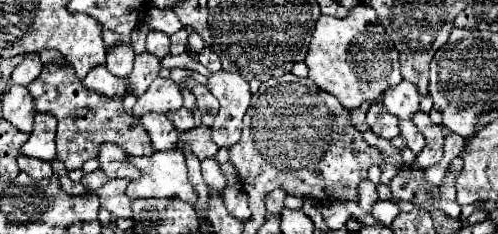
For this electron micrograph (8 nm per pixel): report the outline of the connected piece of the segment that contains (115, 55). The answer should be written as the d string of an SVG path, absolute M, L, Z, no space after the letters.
M115 46L113 50L109 50L107 54L107 70L119 78L127 78L133 70L133 60L135 60L135 54L133 54L133 48L131 46Z

